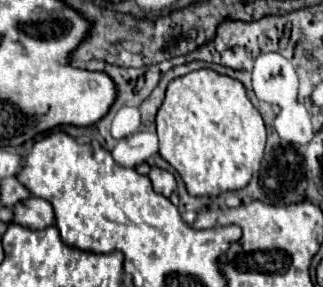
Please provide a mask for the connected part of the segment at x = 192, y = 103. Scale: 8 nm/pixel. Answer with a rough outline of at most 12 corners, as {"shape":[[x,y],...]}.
{"shape":[[210,68],[168,84],[160,156],[190,196],[244,188],[264,120]]}

